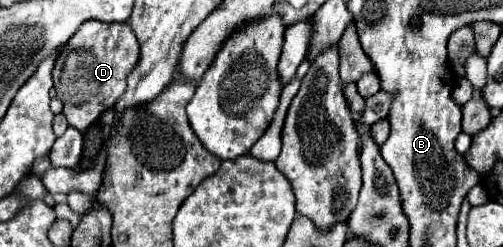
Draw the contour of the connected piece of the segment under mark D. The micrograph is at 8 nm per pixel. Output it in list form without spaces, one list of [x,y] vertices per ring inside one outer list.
[[[87,21],[81,25],[81,29],[61,47],[61,53],[57,57],[55,69],[53,69],[53,81],[57,97],[63,101],[63,115],[67,117],[71,127],[77,127],[81,133],[87,131],[89,125],[93,125],[103,111],[111,109],[117,99],[125,93],[127,87],[127,75],[133,71],[135,63],[139,59],[139,47],[137,39],[133,35],[133,29],[129,23],[101,23],[101,21]]]

